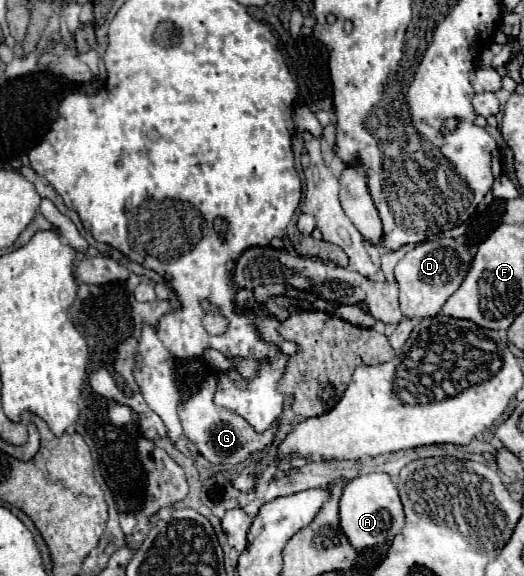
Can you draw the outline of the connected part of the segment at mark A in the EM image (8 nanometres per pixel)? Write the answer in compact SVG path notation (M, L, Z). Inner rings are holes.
M366 474L350 480L344 486L340 498L340 528L352 548L364 550L388 540L388 532L394 528L394 536L404 528L402 502L396 490L396 482L388 474Z

